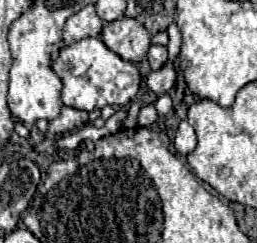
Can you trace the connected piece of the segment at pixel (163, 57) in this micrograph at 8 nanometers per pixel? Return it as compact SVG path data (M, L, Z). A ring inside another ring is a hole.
M151 44L149 52L147 52L147 60L151 64L151 70L159 70L167 62L167 48Z

